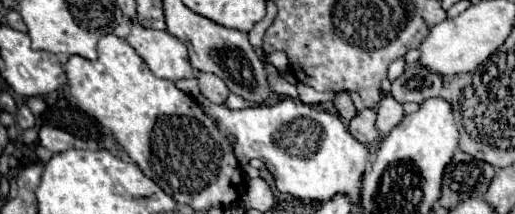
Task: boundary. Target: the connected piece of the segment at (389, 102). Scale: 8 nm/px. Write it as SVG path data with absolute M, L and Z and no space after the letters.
M385 95L377 105L377 129L381 133L389 133L395 125L399 125L403 115L403 105L391 95Z

